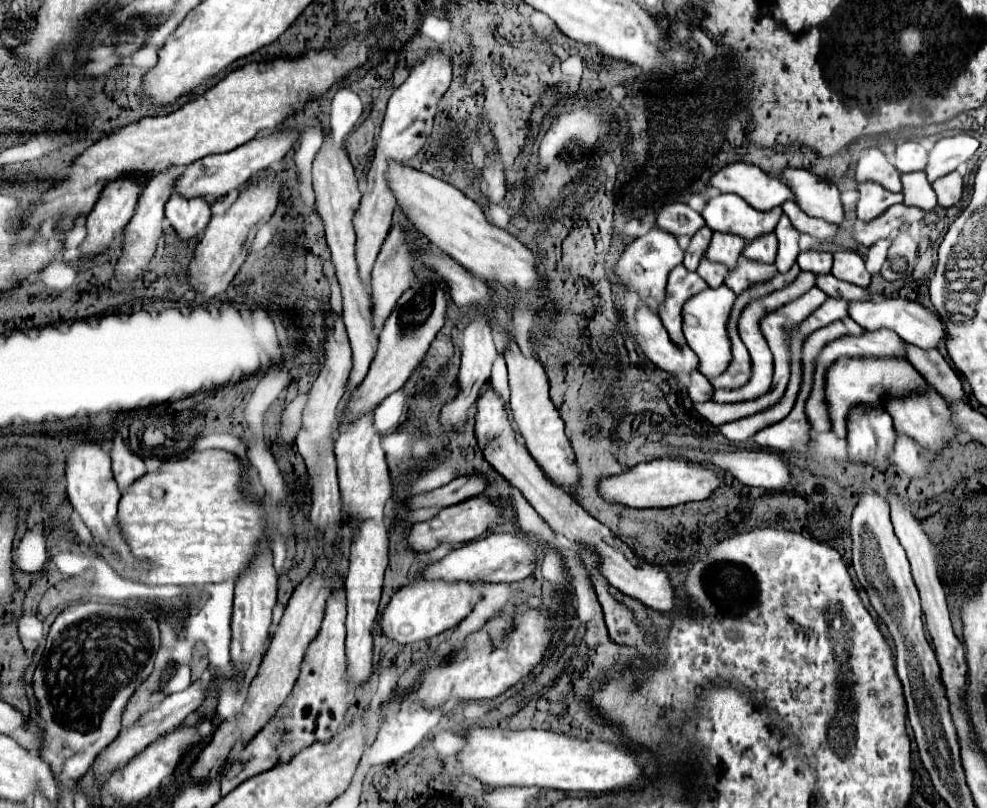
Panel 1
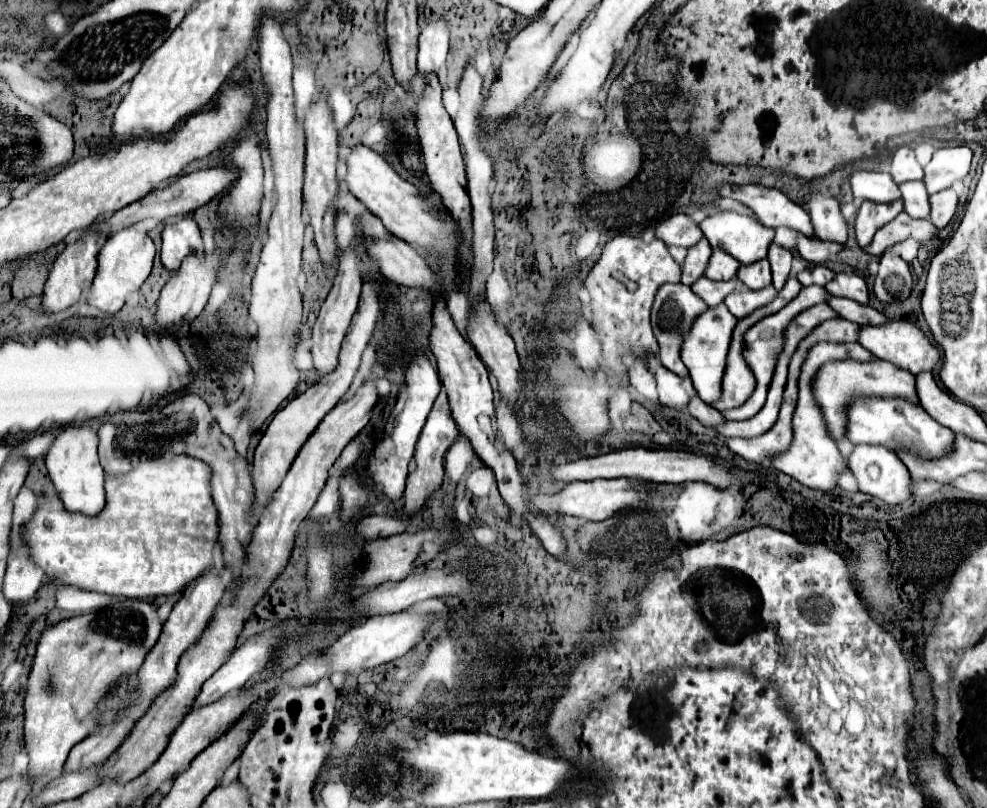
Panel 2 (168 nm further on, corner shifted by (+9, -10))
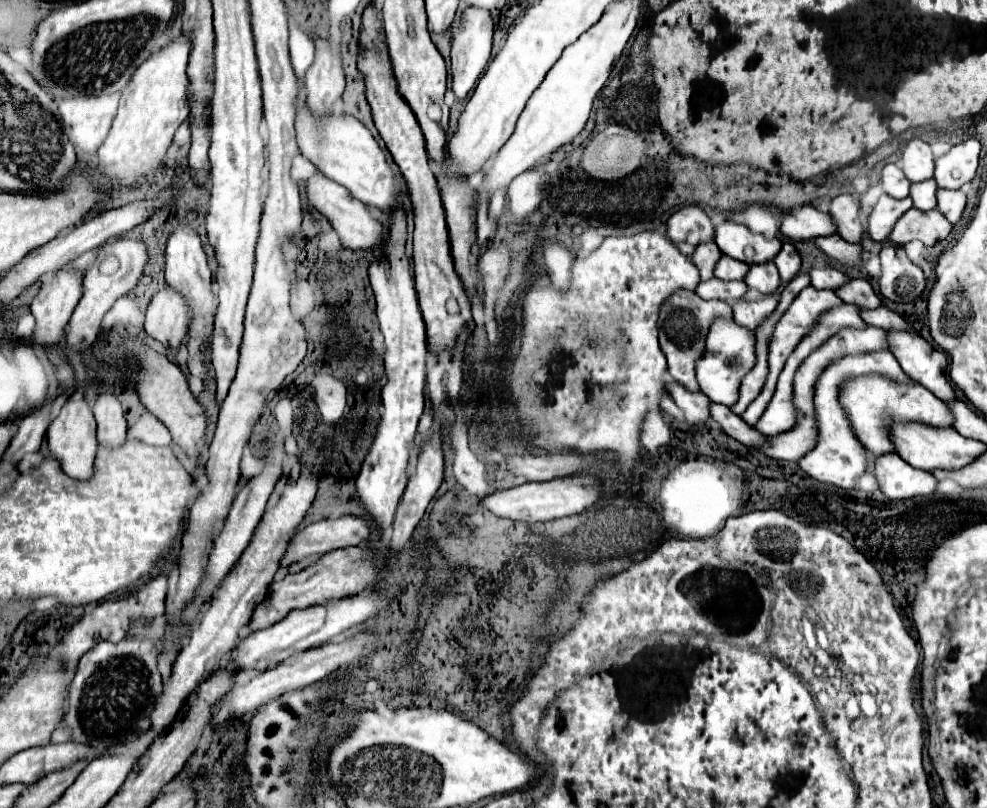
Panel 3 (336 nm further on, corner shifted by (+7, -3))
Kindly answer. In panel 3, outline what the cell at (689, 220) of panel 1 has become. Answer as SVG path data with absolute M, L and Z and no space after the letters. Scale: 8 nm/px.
M686 206L670 216L668 236L672 242L688 242L698 246L714 240L714 226L702 208Z

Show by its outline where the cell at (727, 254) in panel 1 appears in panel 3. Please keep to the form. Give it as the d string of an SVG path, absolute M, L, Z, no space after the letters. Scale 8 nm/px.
M722 256L720 262L716 264L714 276L720 280L744 280L748 268L750 268L748 264L742 264L730 256Z

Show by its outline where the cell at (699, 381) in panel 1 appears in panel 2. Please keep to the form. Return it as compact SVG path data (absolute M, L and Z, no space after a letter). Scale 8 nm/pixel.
M694 395L694 397L690 399L690 403L688 403L688 413L690 413L692 417L696 417L696 419L698 419L702 425L706 425L706 427L714 427L714 425L718 425L718 423L724 421L724 417L720 415L720 411L716 411L712 405L700 401L698 395Z

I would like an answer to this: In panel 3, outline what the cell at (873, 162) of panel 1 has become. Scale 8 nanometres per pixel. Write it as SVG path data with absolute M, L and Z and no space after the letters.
M886 164L882 170L882 186L892 198L906 198L910 194L910 180L906 180L904 172L896 164Z

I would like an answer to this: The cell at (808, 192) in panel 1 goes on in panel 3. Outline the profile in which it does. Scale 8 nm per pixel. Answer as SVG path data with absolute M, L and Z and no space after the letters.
M842 194L832 200L830 216L838 226L838 234L846 242L860 242L866 226L860 220L860 200L854 194Z

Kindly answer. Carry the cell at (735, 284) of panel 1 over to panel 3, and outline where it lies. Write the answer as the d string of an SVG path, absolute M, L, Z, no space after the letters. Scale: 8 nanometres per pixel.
M768 294L754 302L736 300L732 304L734 320L744 328L748 328L750 332L754 332L754 328L758 328L758 320L766 320L766 316L770 316L770 312L774 312L776 306L778 306L778 294Z

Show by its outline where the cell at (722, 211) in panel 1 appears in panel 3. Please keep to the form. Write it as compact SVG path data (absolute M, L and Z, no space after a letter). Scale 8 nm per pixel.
M726 220L716 226L714 240L726 256L746 264L772 262L782 248L782 242L778 238L768 240L762 234L750 232L744 224L736 224L732 220Z

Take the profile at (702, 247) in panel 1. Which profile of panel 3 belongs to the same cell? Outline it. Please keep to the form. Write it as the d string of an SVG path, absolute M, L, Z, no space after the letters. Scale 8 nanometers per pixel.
M706 242L706 244L696 246L696 252L694 252L692 260L694 260L696 268L700 270L702 280L714 278L714 266L720 258L722 258L722 252L718 252L718 246L714 242Z

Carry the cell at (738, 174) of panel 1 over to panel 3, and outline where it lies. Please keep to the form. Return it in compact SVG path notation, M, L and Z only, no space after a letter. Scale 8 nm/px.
M806 204L800 208L784 210L782 212L782 234L786 238L792 238L794 242L798 240L810 240L818 236L830 236L836 232L834 220L830 218L828 212L820 212L814 206Z

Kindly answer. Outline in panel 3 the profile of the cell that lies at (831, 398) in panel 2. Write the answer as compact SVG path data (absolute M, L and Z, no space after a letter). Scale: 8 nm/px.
M880 374L852 378L844 382L840 390L840 402L854 426L858 440L864 444L864 448L872 456L882 456L886 452L896 454L894 442L890 440L890 432L888 432L888 428L896 422L920 422L920 424L934 426L934 428L954 426L954 416L950 416L950 410L946 408L946 404L918 382L900 384Z

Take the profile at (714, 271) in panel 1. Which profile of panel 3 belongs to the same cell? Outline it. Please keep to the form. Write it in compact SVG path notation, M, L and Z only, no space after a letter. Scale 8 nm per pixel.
M712 278L712 280L706 280L706 282L700 282L700 286L696 288L696 294L704 300L724 300L724 302L734 302L734 300L740 300L744 294L746 294L748 286L742 282L742 280L718 280L718 278Z

